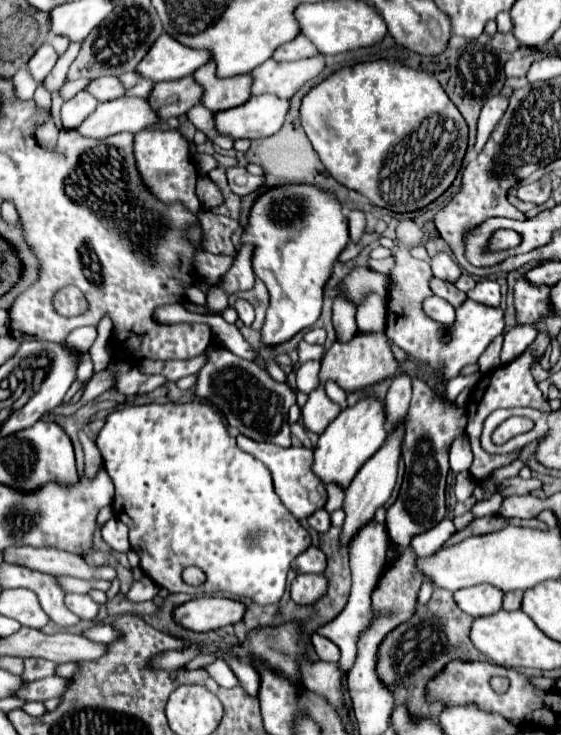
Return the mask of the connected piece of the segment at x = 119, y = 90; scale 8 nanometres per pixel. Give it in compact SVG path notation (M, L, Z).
M100 76L96 80L90 80L90 84L84 90L90 92L98 102L106 102L106 100L124 96L122 84L118 82L118 78L112 78L112 76Z

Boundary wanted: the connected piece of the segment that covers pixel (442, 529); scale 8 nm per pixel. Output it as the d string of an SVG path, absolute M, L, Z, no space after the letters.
M444 518L440 524L436 524L436 528L430 528L428 532L414 536L412 538L412 548L418 556L430 556L436 550L440 550L444 546L444 542L454 534L454 524L450 518Z

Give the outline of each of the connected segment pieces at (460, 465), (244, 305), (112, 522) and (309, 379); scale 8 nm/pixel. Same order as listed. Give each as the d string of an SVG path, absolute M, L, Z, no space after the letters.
M462 434L462 436L458 436L452 442L452 448L450 448L450 470L458 474L458 472L468 470L470 464L472 464L472 448L470 448L468 438Z
M238 298L238 300L236 300L236 304L234 304L234 308L236 308L236 312L238 312L240 320L242 320L246 326L250 326L250 324L254 322L254 308L252 308L252 304L250 304L248 300Z
M110 518L104 526L102 526L102 538L104 542L116 550L116 552L128 552L130 550L130 542L128 542L128 528L116 520L116 518Z
M306 362L296 370L296 382L298 382L298 390L300 392L312 392L318 386L318 370L320 370L320 362Z

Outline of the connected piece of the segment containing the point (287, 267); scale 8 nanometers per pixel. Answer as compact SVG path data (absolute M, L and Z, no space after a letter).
M286 184L266 188L250 208L248 224L242 232L242 244L252 244L254 274L266 284L270 292L270 308L262 326L262 342L280 344L290 340L296 332L312 326L322 310L322 288L338 262L340 252L348 244L348 218L342 214L342 204L334 192L312 188L312 184Z

